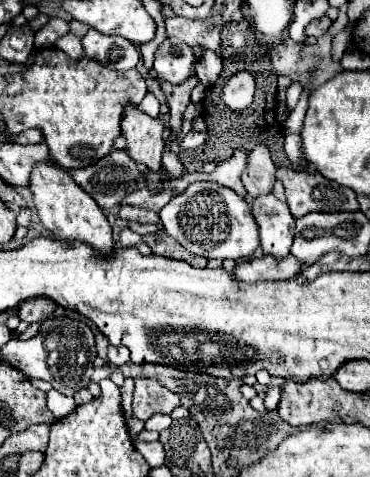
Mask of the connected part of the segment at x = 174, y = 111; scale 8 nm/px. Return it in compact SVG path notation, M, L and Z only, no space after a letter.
M193 75L191 79L187 79L187 83L181 83L181 85L171 85L171 83L161 83L161 81L159 81L159 85L161 85L161 91L167 97L167 105L171 107L171 113L169 113L169 129L175 131L175 133L179 133L181 131L181 123L183 123L181 115L183 115L185 107L191 101L189 97L191 97L193 87L197 85L197 77Z

